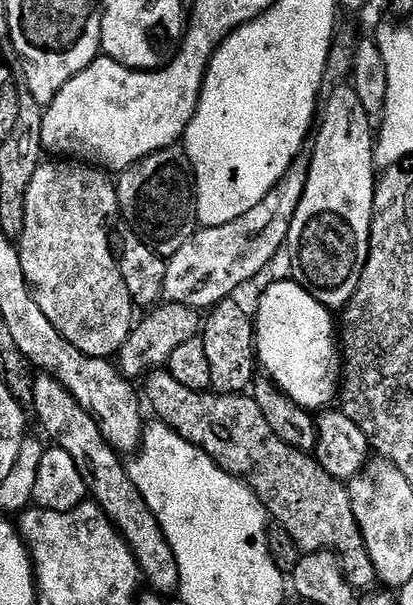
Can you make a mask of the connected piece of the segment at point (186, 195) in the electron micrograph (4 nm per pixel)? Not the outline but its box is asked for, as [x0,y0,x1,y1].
[118,148,201,259]

